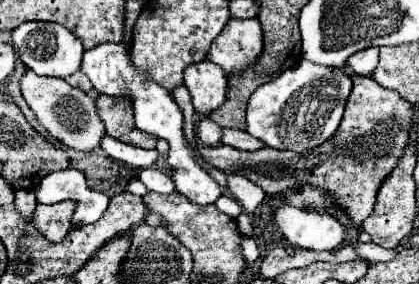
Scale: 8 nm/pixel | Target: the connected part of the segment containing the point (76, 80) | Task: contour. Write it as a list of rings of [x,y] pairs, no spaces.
[[[75,72],[75,74],[67,76],[65,82],[71,84],[71,86],[75,86],[75,88],[79,88],[79,90],[83,90],[83,92],[89,92],[93,88],[91,82],[87,80],[87,76],[83,76],[83,72]]]

